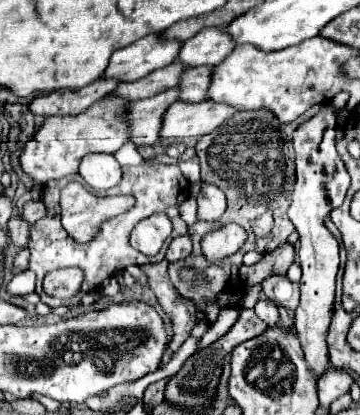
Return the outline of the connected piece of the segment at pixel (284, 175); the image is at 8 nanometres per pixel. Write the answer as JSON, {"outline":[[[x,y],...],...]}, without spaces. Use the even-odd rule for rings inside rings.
{"outline":[[[266,109],[258,111],[242,111],[234,113],[226,119],[216,131],[198,139],[196,153],[202,165],[202,181],[218,185],[226,193],[226,213],[218,221],[196,221],[188,227],[188,235],[194,241],[192,255],[202,255],[200,239],[226,223],[238,223],[248,231],[248,239],[244,243],[244,251],[270,253],[276,247],[286,243],[286,237],[294,231],[286,211],[290,207],[290,191],[294,187],[294,149],[292,149],[292,131],[296,129],[296,121],[290,125],[280,125],[274,113]],[[272,209],[274,227],[268,237],[256,237],[252,231],[254,219],[258,219],[264,211]]]}

